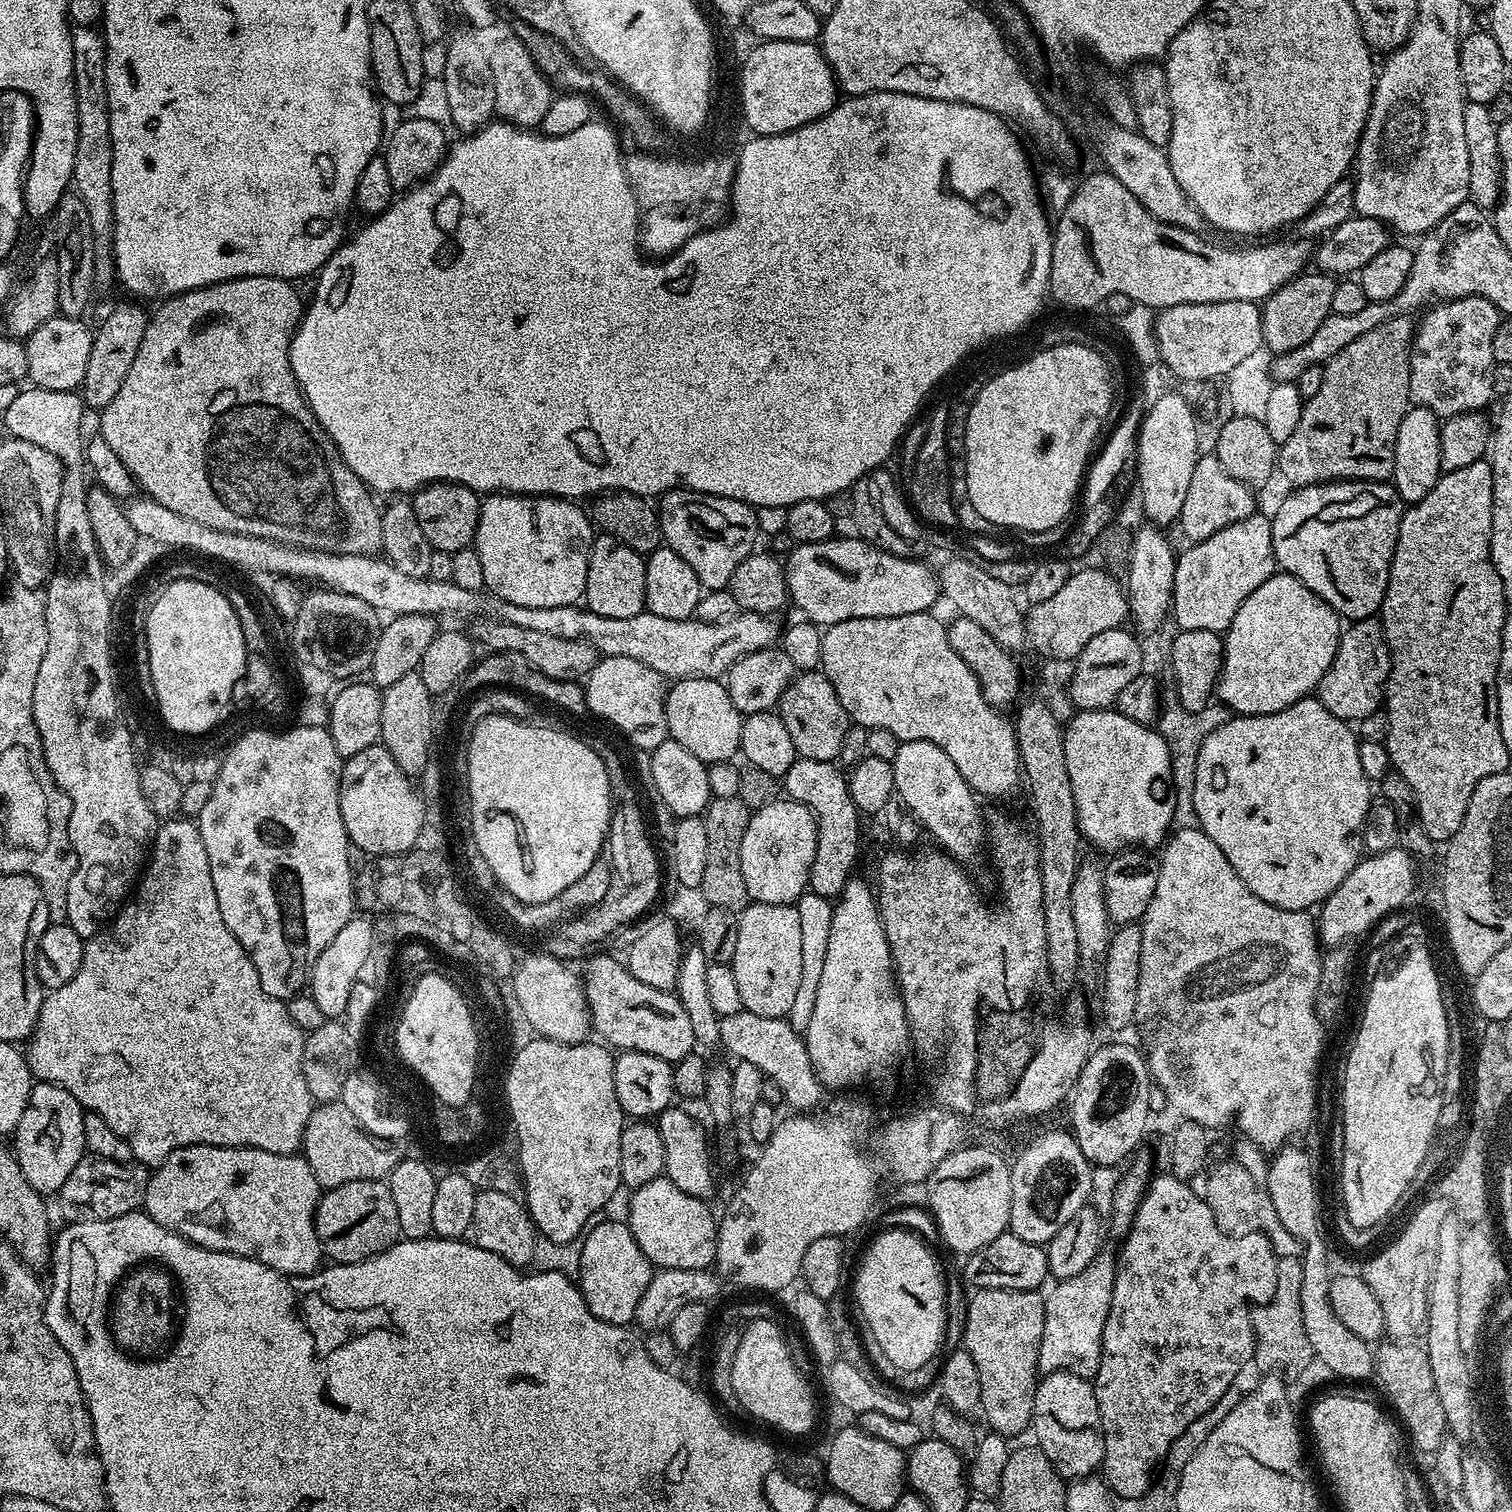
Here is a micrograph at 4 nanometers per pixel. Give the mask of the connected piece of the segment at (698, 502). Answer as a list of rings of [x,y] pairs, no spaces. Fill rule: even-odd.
[[[673,488],[658,500],[660,534],[663,543],[682,554],[682,559],[698,574],[701,589],[709,592],[727,589],[738,562],[752,555],[757,547],[756,536],[761,531],[756,511],[752,505],[730,498]]]

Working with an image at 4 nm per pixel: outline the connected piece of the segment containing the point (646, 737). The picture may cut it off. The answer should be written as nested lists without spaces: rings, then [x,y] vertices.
[[[603,657],[587,676],[586,691],[588,712],[609,720],[618,731],[628,735],[630,743],[651,750],[669,739],[664,709],[666,680],[654,670],[650,670],[650,666],[634,662],[634,658]]]

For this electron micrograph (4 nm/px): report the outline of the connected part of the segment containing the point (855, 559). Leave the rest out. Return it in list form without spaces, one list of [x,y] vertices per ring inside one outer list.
[[[849,534],[839,540],[833,538],[822,542],[797,544],[793,552],[787,553],[783,561],[784,577],[791,603],[801,608],[803,619],[817,626],[827,626],[846,622],[854,618],[894,618],[902,614],[918,614],[929,611],[932,603],[941,599],[940,581],[937,573],[932,572],[920,558],[895,556],[886,550]]]

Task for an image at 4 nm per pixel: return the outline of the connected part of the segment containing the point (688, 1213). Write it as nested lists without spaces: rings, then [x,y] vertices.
[[[659,1176],[654,1182],[635,1189],[628,1204],[626,1223],[634,1234],[634,1242],[642,1246],[642,1254],[657,1269],[702,1270],[711,1269],[716,1258],[717,1217],[705,1201],[678,1190],[667,1176]]]

